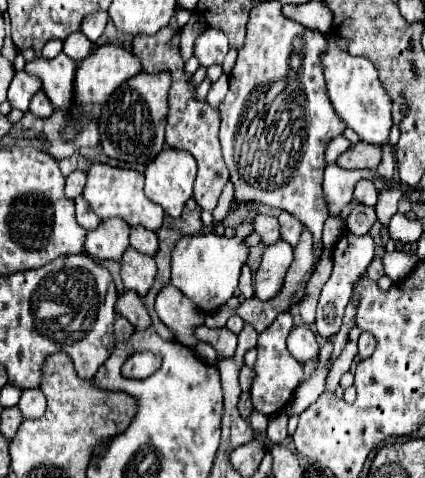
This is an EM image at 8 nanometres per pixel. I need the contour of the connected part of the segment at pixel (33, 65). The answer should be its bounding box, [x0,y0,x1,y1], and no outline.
[25,52,77,110]

